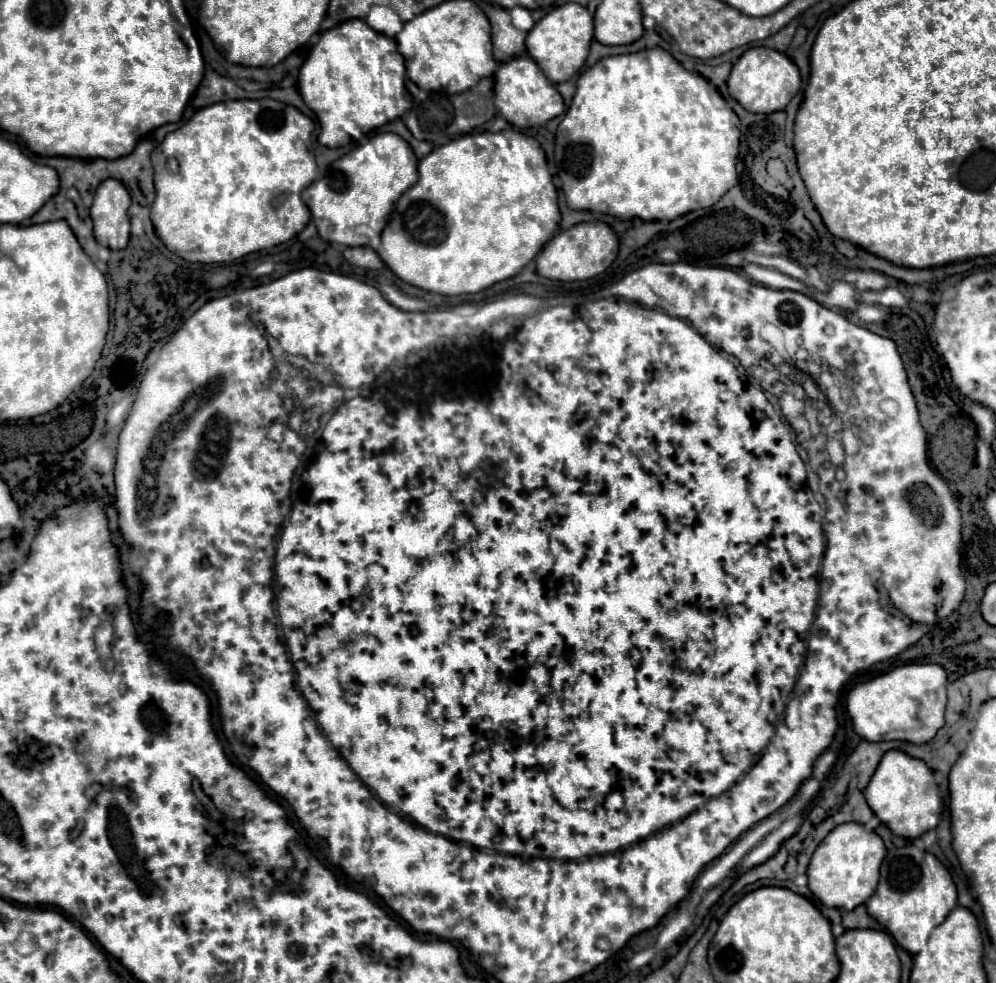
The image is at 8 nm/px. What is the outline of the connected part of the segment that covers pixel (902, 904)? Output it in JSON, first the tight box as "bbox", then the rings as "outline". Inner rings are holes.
{"bbox":[865,843,957,955],"outline":[[[907,843],[901,849],[887,853],[881,865],[881,879],[877,891],[865,903],[867,913],[877,919],[907,953],[917,955],[927,943],[929,933],[945,921],[949,911],[957,907],[957,889],[949,871],[937,861],[935,855]]]}

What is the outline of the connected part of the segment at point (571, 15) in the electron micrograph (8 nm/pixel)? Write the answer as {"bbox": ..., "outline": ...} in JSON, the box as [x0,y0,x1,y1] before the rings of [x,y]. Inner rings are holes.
{"bbox":[525,3,593,83],"outline":[[[563,3],[547,13],[525,39],[527,53],[553,83],[569,81],[585,63],[593,41],[593,15],[579,3]]]}

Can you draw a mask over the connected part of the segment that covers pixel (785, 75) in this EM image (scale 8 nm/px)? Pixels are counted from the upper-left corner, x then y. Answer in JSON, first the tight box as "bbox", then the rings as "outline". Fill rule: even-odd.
{"bbox":[727,47,801,113],"outline":[[[753,47],[753,49],[747,49],[733,65],[731,75],[727,79],[727,87],[731,97],[737,99],[747,111],[773,113],[773,111],[785,109],[791,97],[799,91],[801,75],[795,63],[787,55],[767,47]]]}

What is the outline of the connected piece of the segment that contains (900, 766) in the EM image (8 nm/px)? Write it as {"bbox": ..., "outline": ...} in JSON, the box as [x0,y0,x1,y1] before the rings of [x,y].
{"bbox":[865,751,941,839],"outline":[[[887,751],[883,755],[865,789],[865,799],[879,821],[905,839],[917,839],[925,831],[935,829],[939,823],[941,799],[931,769],[921,759],[913,759],[901,751]]]}

